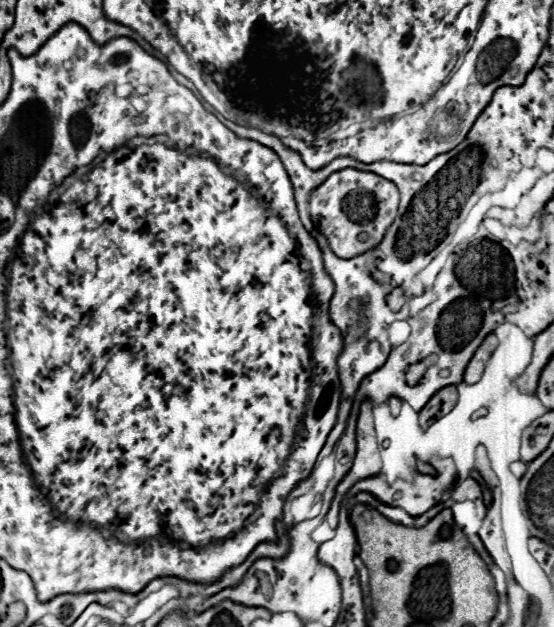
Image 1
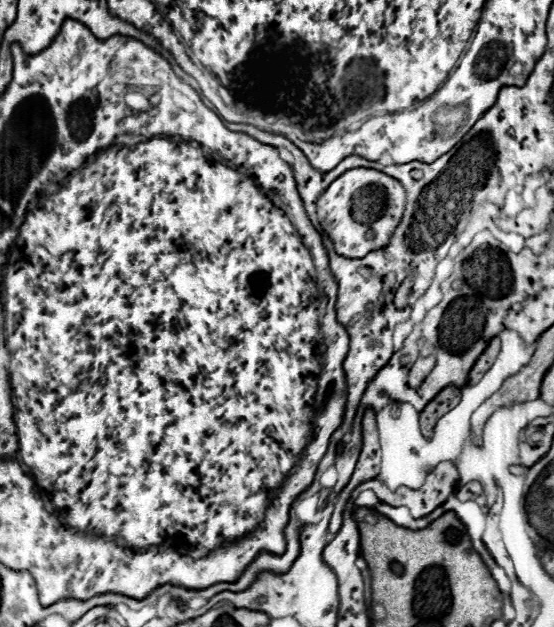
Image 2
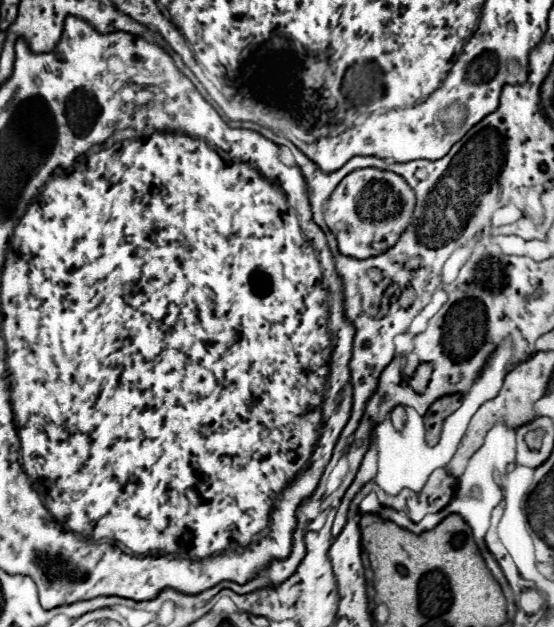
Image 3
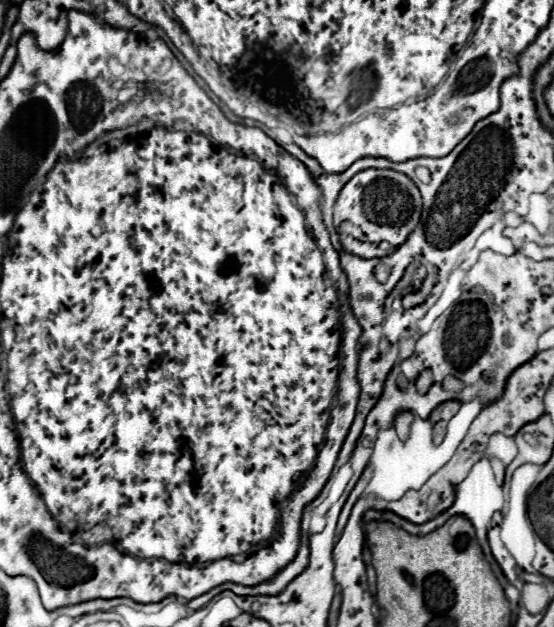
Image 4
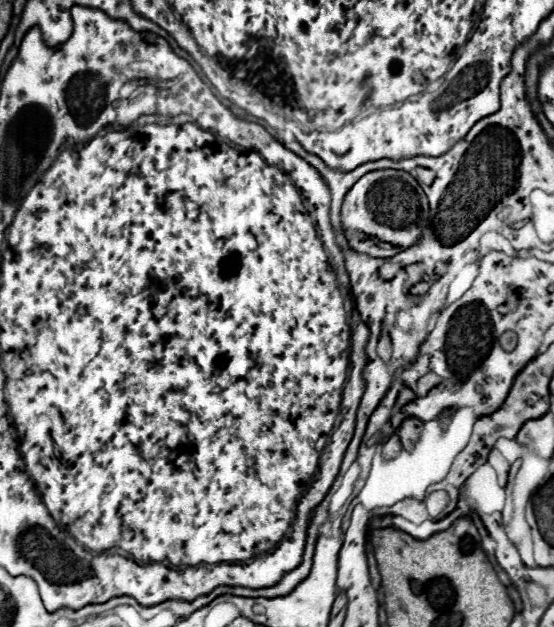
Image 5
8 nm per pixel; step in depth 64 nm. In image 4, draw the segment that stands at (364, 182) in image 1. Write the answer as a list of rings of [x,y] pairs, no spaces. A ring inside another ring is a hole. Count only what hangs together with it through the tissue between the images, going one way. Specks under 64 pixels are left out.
[[[368,168],[356,174],[340,192],[334,206],[334,226],[346,252],[362,258],[384,258],[420,226],[422,196],[414,182],[396,170]]]

